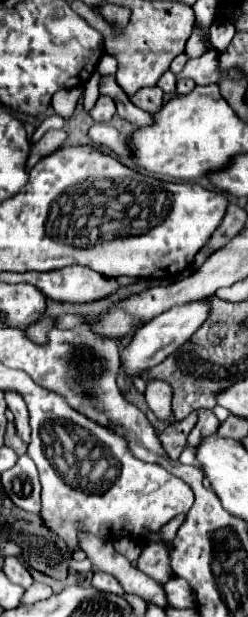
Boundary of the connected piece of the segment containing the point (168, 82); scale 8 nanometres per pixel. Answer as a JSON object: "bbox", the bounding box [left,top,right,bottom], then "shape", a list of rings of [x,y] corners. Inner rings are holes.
{"bbox":[157,72,175,94],"shape":[[[165,72],[163,76],[161,76],[161,80],[157,82],[157,86],[165,92],[165,94],[175,94],[175,74],[173,72]]]}

